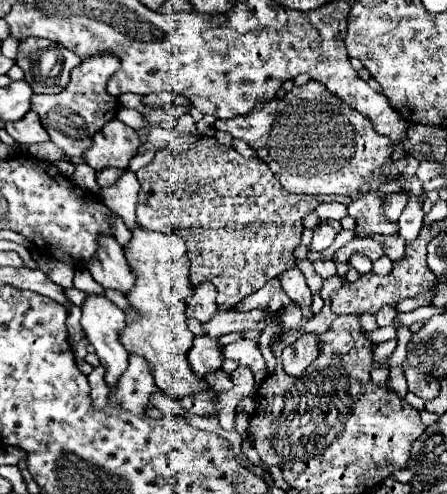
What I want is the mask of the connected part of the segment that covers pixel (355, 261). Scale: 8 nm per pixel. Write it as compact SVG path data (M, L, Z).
M352 254L352 256L350 256L350 264L352 264L360 274L366 274L366 272L372 270L372 262L370 262L368 256L364 256L364 254Z

